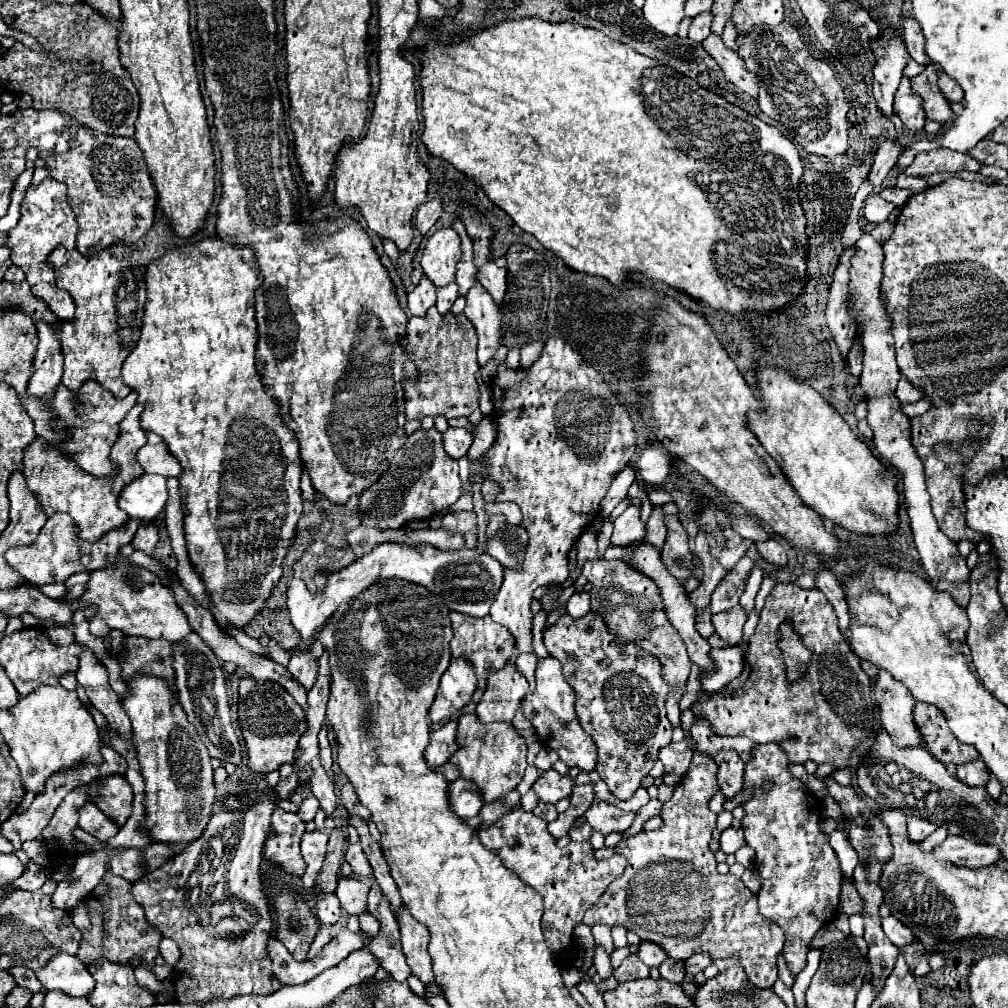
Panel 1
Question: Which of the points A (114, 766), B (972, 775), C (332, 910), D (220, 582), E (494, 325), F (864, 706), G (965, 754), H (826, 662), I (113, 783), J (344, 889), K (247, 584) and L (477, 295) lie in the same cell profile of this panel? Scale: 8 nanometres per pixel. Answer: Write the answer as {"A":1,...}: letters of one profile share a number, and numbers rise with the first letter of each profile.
{"A":1,"B":2,"C":3,"D":4,"E":5,"F":6,"G":7,"H":6,"I":8,"J":9,"K":4,"L":5}

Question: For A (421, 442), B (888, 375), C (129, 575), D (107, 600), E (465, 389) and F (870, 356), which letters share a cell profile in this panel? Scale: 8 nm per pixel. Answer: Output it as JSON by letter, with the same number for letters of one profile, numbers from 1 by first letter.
{"A":1,"B":2,"C":3,"D":3,"E":4,"F":2}

